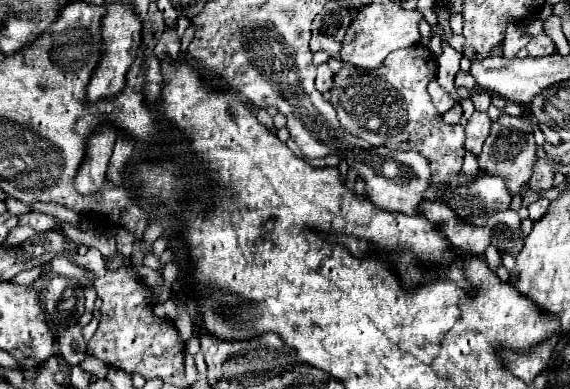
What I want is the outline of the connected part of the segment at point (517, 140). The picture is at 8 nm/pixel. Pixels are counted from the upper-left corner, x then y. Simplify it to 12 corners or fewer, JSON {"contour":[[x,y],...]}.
{"contour":[[493,126],[477,158],[511,196],[531,178],[533,138]]}

